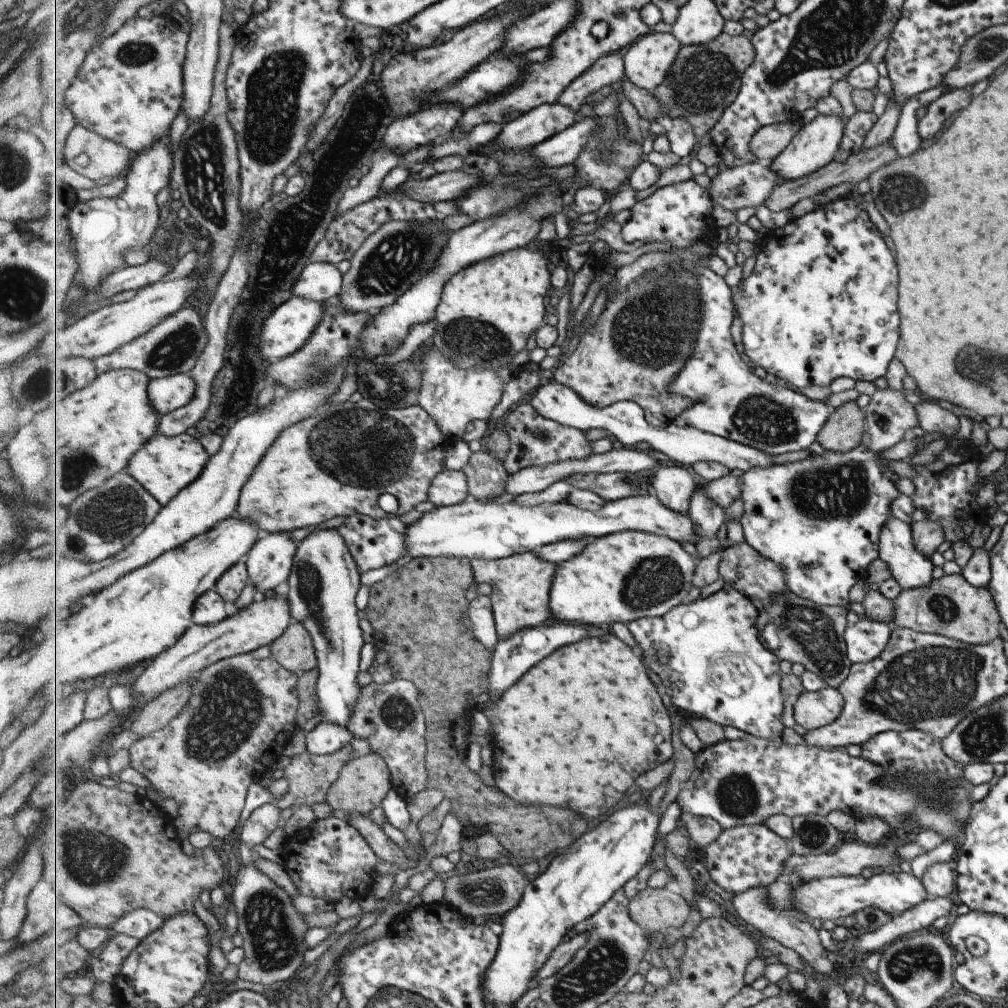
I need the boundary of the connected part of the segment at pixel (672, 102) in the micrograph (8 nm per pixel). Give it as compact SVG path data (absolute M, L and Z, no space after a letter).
M723 33L712 43L684 45L668 79L653 94L670 108L668 118L686 118L693 125L700 141L703 136L710 134L724 112L735 102L745 73L752 66L756 54L753 41L743 35L730 36Z

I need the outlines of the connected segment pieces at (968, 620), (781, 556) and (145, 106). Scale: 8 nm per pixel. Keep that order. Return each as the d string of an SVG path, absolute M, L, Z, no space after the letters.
M944 574L923 587L902 590L891 602L888 621L895 627L935 633L963 645L986 645L1000 638L1001 622L989 591L971 586L960 574Z
M863 443L858 444L857 448L845 452L824 451L821 455L814 455L809 452L806 459L795 461L794 463L774 464L768 467L755 467L741 474L743 483L742 502L744 504L743 516L740 522L744 526L746 541L749 545L756 548L764 557L774 560L780 564L788 574L788 586L790 590L803 597L813 601L813 604L819 606L848 607L847 592L851 586L865 578L865 570L871 567L871 564L878 558L878 538L882 527L892 516L889 505L891 501L900 493L895 489L895 481L899 479L895 473L887 469L887 461L879 457L878 452L868 449Z
M167 14L151 19L134 16L127 20L115 34L97 44L87 55L79 74L66 90L63 98L74 112L77 124L89 127L89 130L126 146L134 153L169 135L184 103L184 64L188 58L190 39L190 33L182 32Z

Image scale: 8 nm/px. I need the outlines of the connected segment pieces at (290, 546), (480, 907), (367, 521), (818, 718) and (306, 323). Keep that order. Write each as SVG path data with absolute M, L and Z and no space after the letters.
M287 533L263 534L247 554L249 584L254 585L257 599L285 589L292 575L298 543Z
M502 865L474 872L459 870L459 873L449 876L446 880L443 901L453 905L470 918L483 916L502 919L522 901L530 881L530 877L523 873L520 867L513 865Z
M355 513L346 518L345 522L337 529L344 536L348 547L352 550L361 572L371 568L383 568L393 564L397 558L408 554L406 542L408 541L408 526L399 520L397 514L375 518L363 513Z
M833 687L807 691L794 700L796 722L807 731L824 727L840 716L844 699Z
M293 296L286 303L278 306L271 316L265 319L261 331L260 353L267 362L274 363L294 355L297 350L304 347L324 317L324 304L325 302Z

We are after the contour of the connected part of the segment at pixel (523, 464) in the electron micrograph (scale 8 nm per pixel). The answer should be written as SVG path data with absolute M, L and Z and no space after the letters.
M528 400L521 402L507 414L503 420L505 429L510 436L511 448L504 460L505 468L510 475L527 467L558 463L561 461L585 460L593 456L593 446L587 440L584 430L541 416Z

